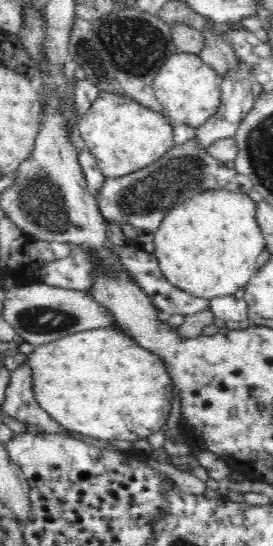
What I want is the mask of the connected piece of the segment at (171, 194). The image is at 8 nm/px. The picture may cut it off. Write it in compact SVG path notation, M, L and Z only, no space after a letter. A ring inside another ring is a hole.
M192 138L184 144L174 146L156 162L119 178L107 178L104 186L98 190L96 197L100 212L106 222L119 226L131 226L141 232L158 230L167 212L182 202L189 201L195 194L210 189L226 189L234 192L248 193L253 190L253 182L236 168L226 168L225 163L210 156L206 148L201 148Z

